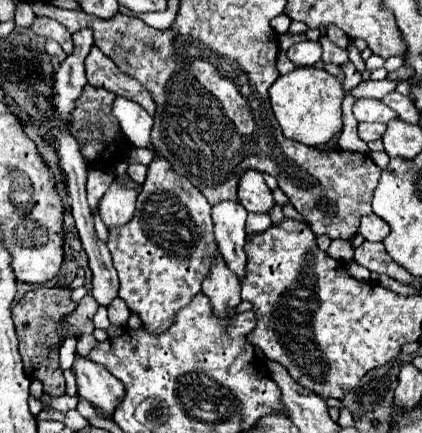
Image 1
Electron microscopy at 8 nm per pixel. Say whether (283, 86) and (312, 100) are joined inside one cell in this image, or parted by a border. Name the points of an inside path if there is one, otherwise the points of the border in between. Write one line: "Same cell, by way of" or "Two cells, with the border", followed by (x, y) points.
Same cell, by way of (297, 95)

